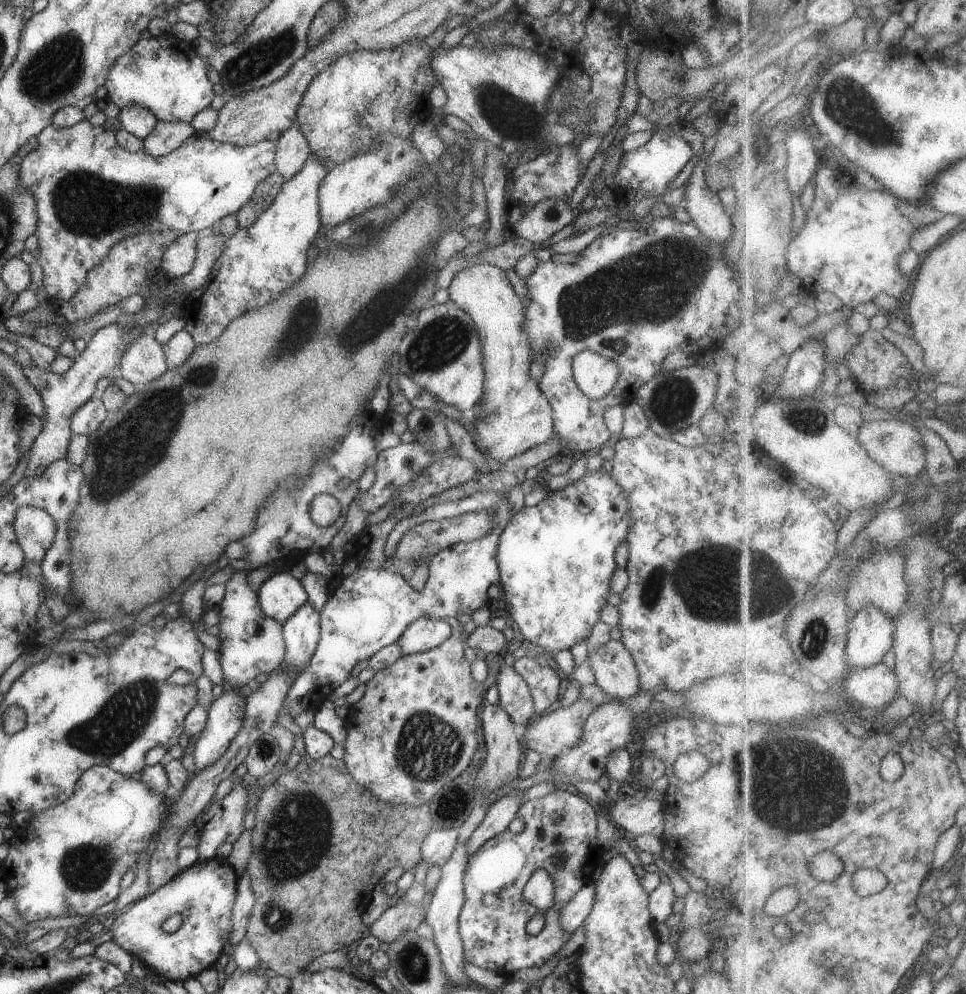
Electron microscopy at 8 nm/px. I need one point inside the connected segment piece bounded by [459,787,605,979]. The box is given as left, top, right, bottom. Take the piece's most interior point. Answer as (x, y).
(560, 836)

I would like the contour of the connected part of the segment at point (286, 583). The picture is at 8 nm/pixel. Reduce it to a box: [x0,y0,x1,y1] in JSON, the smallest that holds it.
[257,572,308,623]

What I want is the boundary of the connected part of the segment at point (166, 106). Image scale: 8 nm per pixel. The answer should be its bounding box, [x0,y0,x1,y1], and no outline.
[105,35,215,123]

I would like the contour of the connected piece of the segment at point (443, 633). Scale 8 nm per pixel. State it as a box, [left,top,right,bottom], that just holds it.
[396,617,453,654]

